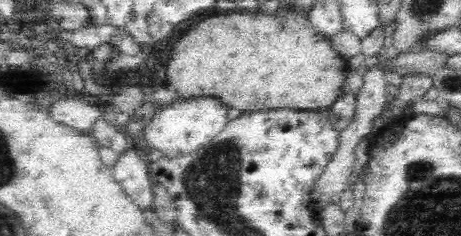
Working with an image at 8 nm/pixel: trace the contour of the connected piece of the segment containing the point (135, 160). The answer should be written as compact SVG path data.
M130 146L118 157L113 169L115 180L123 187L127 196L131 197L143 212L151 210L155 195L148 160L136 148Z

